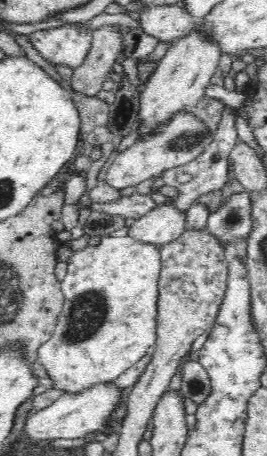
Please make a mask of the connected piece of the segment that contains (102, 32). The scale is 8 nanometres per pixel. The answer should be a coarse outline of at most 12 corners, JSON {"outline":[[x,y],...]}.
{"outline":[[119,26],[91,31],[68,92],[97,96],[122,52]]}

